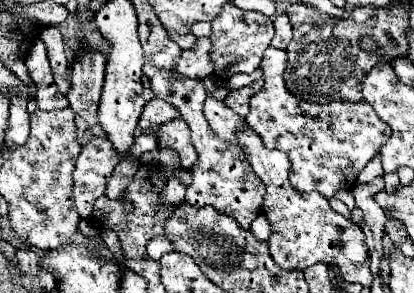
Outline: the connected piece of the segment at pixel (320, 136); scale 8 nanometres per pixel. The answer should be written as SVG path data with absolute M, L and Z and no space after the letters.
M267 48L261 60L265 86L251 98L247 124L263 138L267 148L285 152L291 160L289 182L297 192L317 190L331 198L337 190L351 190L357 184L359 170L379 152L391 136L391 128L375 114L367 102L331 102L313 104L297 100L283 82L287 66L285 50Z

